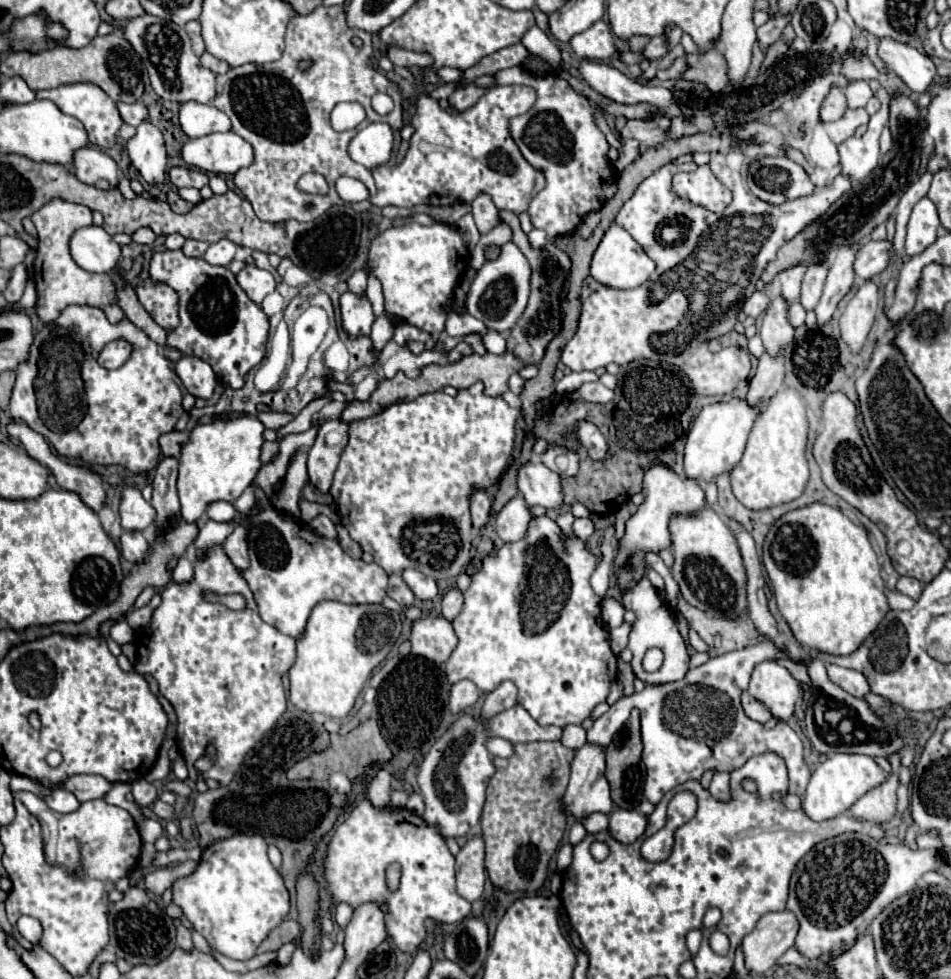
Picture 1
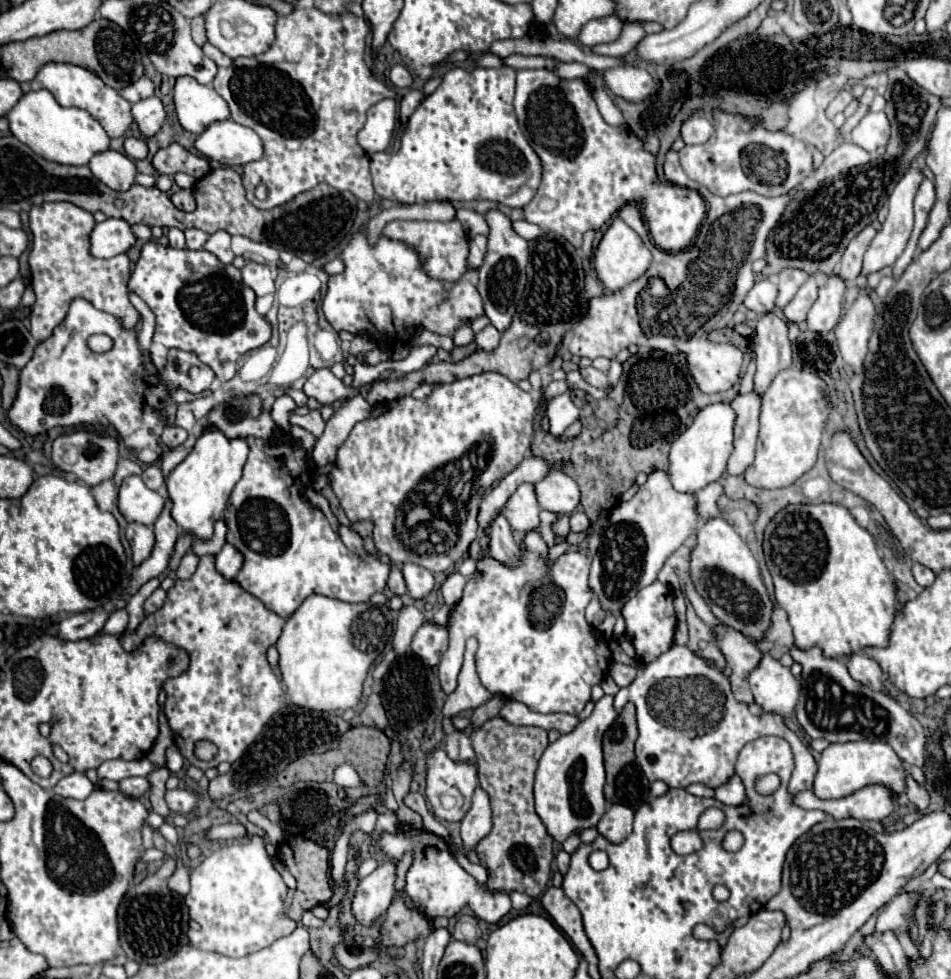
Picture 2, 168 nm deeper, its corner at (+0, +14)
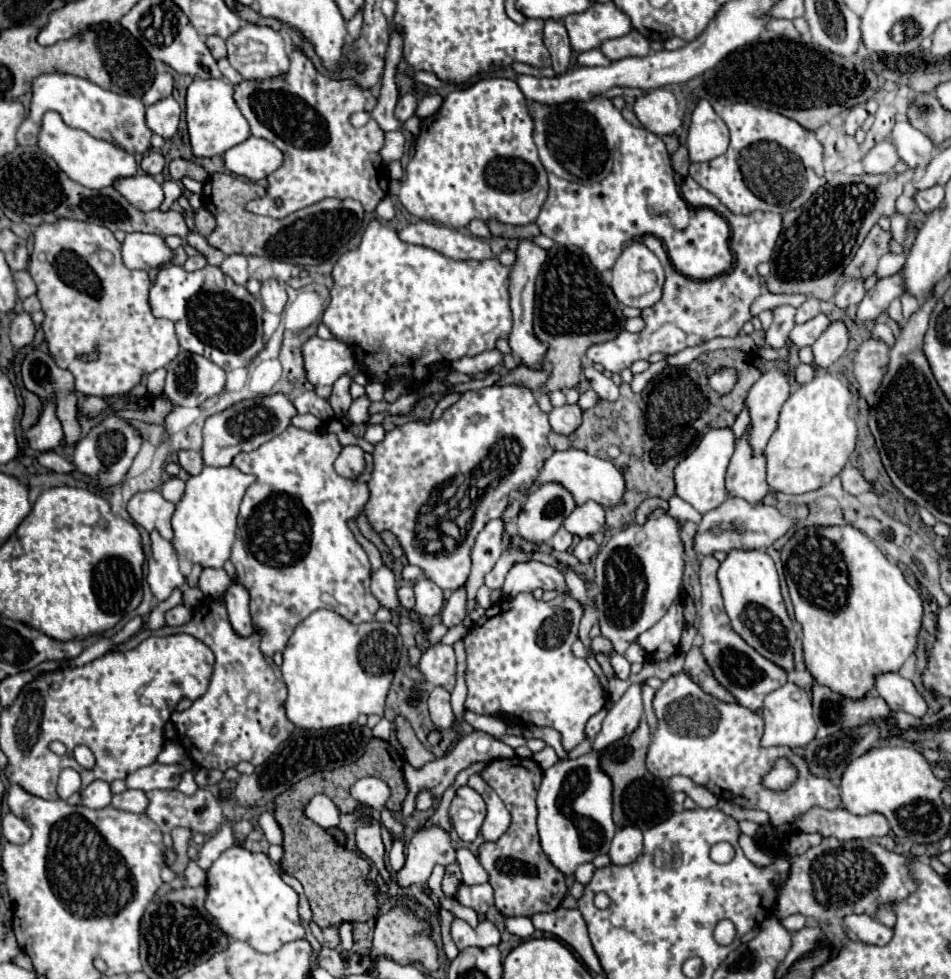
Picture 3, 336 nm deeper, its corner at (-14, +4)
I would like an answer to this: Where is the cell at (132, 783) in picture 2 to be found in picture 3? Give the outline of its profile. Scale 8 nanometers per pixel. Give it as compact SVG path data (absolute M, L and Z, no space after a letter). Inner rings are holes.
M126 790L122 794L114 794L110 806L126 812L144 812L148 806L148 798L142 790Z

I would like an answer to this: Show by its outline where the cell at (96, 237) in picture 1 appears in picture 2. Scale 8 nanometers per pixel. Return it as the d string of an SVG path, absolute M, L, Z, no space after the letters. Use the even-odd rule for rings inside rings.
M116 218L98 222L90 232L90 254L94 258L112 258L124 254L136 242L130 224Z

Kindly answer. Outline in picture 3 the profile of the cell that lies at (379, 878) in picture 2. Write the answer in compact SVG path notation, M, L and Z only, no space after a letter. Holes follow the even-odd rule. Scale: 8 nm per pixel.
M440 826L420 828L408 844L406 864L398 872L398 884L412 886L424 884L436 864L448 866L456 862L456 852L450 842L450 834Z

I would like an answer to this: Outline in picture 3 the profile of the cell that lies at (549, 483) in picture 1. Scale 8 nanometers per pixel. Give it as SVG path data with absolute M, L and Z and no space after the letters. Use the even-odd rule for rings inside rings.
M586 502L584 506L576 506L574 512L564 520L564 526L574 536L580 536L580 538L594 536L606 526L604 508L596 502Z

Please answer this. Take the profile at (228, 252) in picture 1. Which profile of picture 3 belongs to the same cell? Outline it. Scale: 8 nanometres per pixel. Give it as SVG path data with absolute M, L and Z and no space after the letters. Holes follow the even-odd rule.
M232 254L232 256L226 256L224 262L220 264L222 272L228 274L236 284L242 284L246 286L250 274L248 274L248 260L242 256L242 254Z

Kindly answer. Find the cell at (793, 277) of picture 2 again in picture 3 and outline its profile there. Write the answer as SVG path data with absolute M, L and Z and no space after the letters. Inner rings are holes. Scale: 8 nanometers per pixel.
M808 298L808 300L798 308L796 324L804 324L804 322L812 320L816 314L820 314L820 304L818 304L816 298Z

